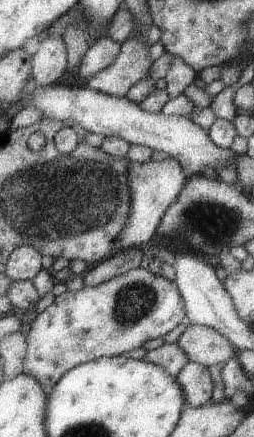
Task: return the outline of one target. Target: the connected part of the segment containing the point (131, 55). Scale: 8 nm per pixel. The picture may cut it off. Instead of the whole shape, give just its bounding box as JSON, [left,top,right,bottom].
[88,32,154,97]

